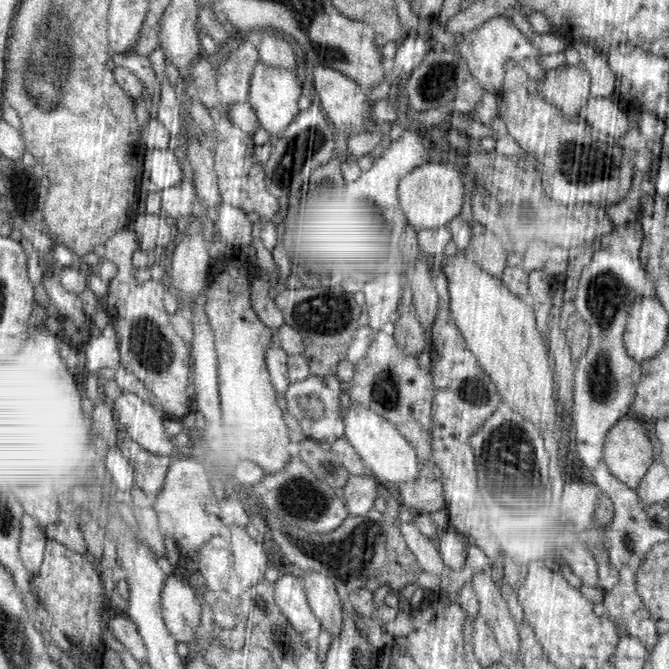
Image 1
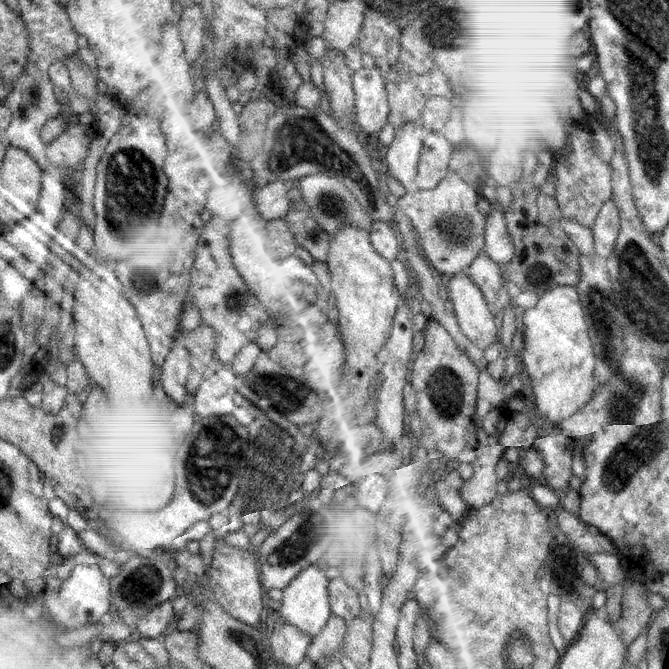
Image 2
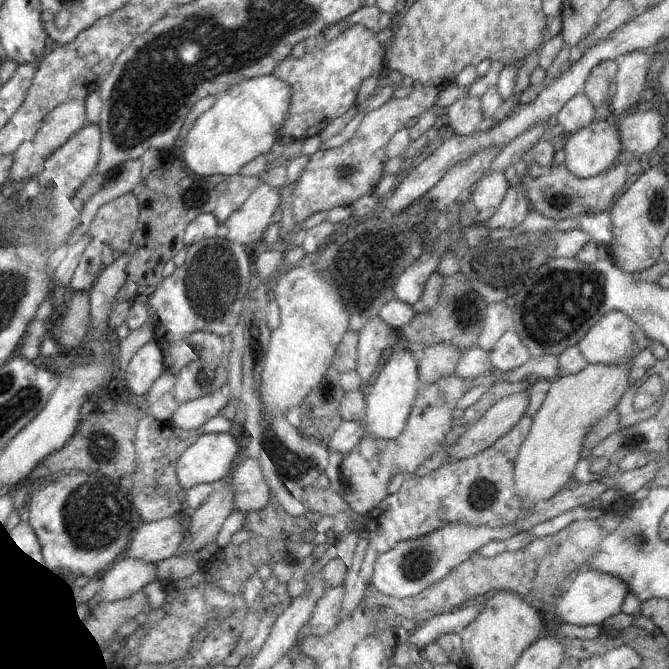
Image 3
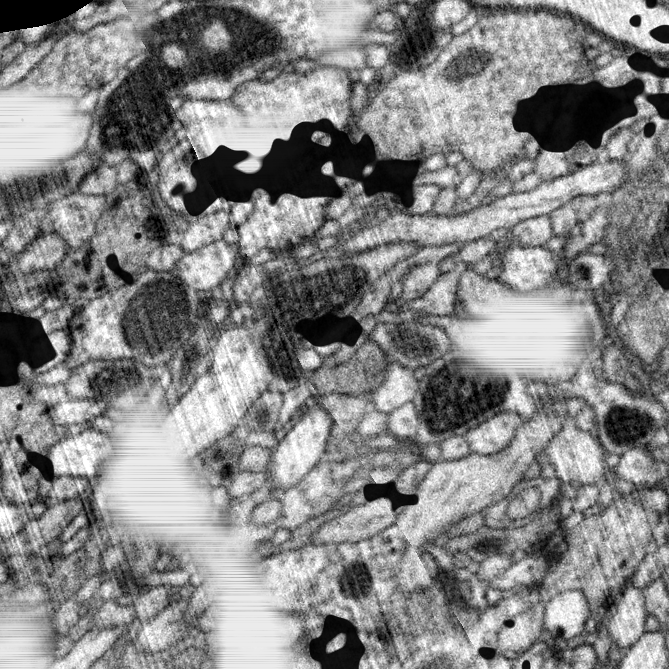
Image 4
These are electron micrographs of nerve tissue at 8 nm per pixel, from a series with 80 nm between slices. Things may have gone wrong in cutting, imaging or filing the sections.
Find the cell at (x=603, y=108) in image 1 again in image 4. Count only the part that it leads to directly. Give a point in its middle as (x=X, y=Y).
(x=625, y=629)

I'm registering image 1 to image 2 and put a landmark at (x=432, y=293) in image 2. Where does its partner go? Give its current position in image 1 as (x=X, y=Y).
(x=187, y=437)

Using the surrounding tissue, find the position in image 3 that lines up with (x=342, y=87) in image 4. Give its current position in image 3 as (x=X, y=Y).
(x=369, y=33)

